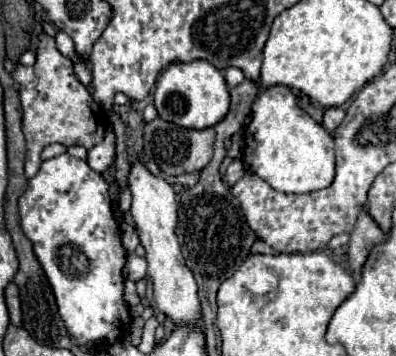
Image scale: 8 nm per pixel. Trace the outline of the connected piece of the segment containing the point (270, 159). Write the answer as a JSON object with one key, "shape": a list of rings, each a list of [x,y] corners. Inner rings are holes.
{"shape":[[[267,88],[251,106],[251,122],[245,128],[243,164],[277,192],[309,194],[327,188],[335,178],[333,138],[297,106],[297,96],[291,88]]]}

